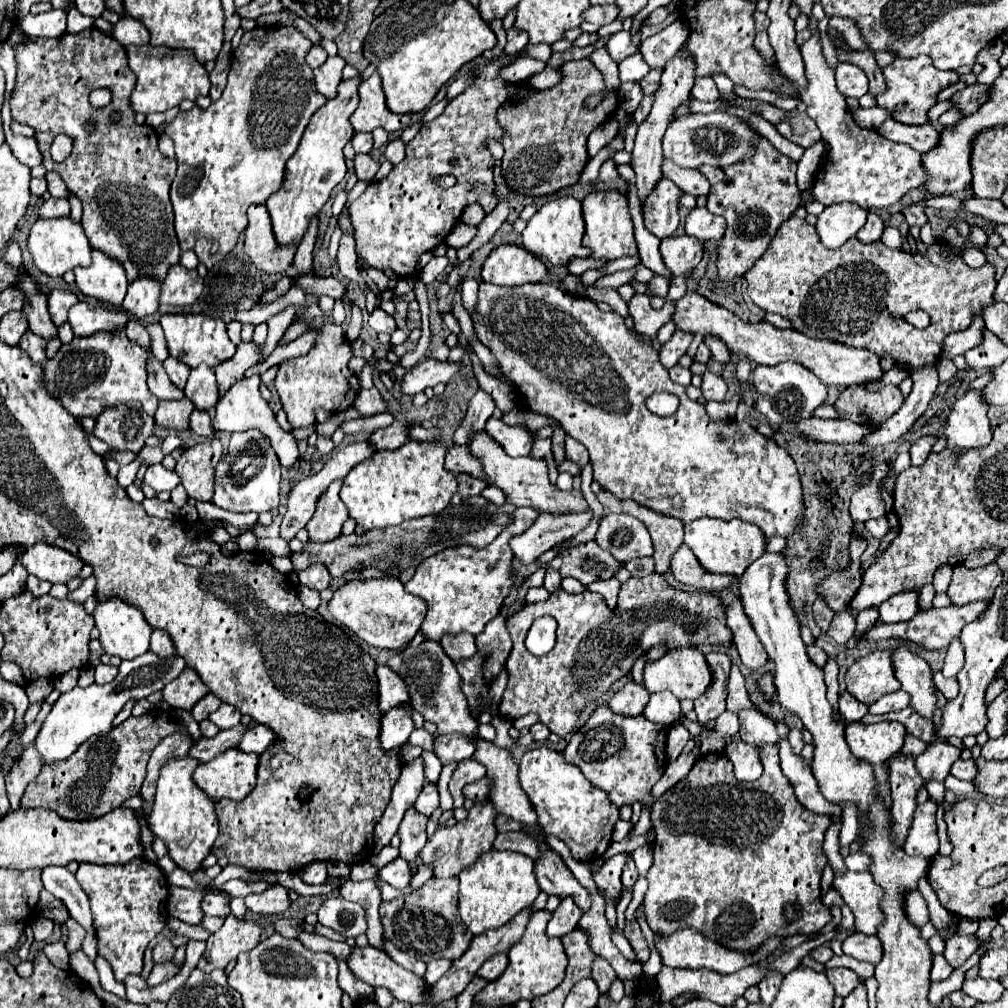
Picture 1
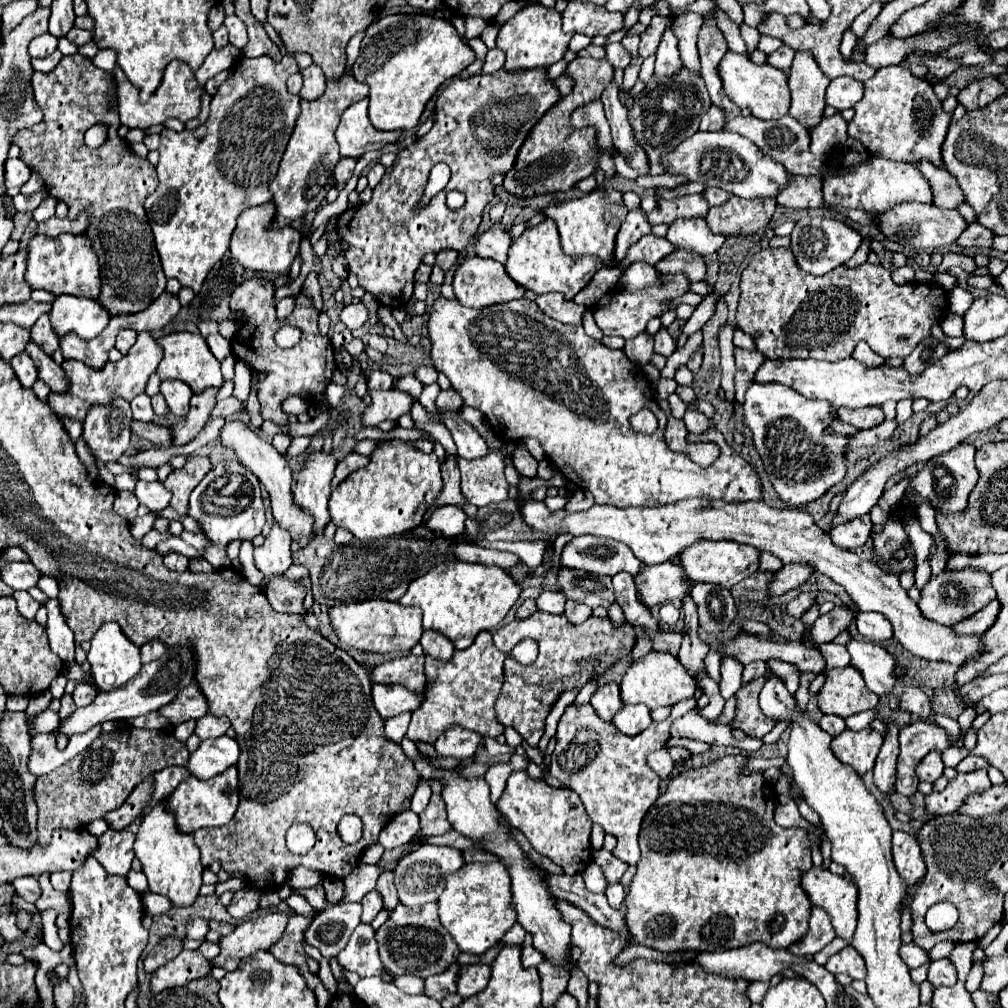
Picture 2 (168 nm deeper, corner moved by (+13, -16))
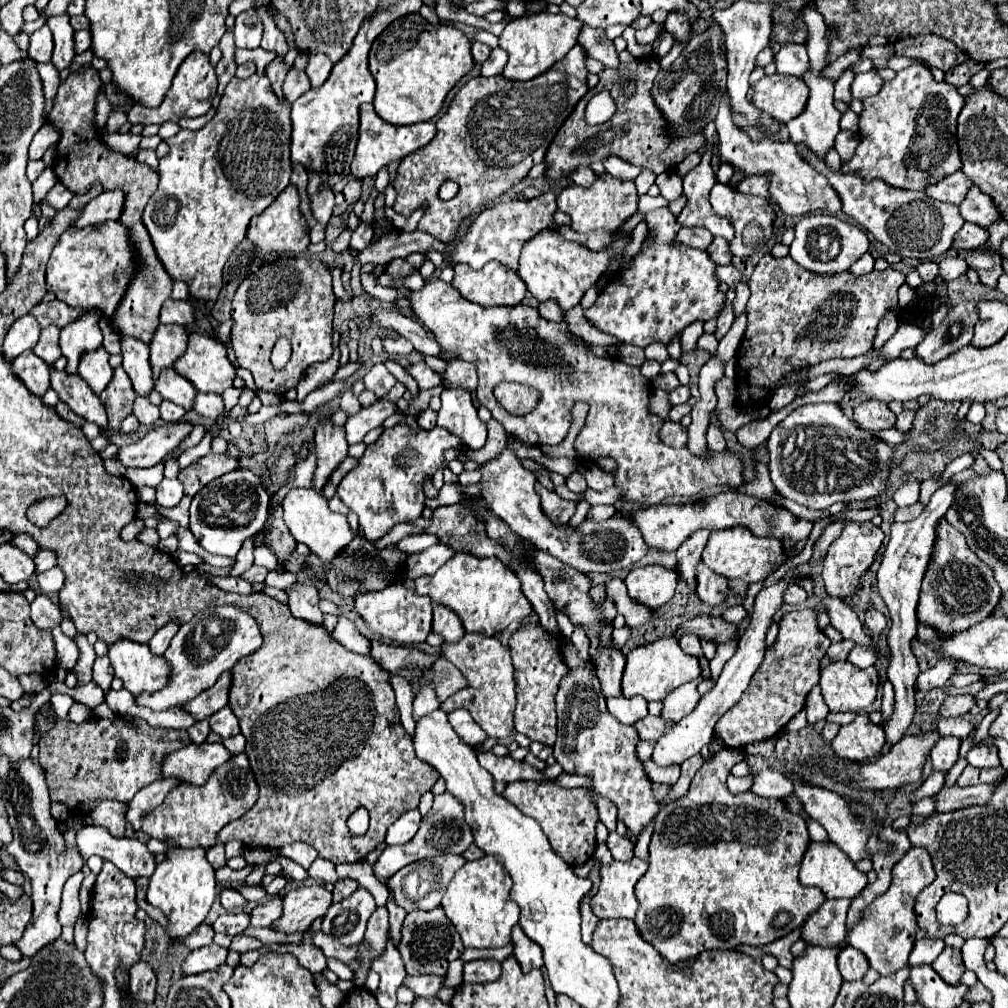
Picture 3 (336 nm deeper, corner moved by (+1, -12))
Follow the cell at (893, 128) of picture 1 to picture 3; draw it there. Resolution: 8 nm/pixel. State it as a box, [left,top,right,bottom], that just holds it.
[960,186,1002,228]

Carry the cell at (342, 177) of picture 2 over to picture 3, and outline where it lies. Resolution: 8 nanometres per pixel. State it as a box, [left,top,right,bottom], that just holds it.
[344,178,362,204]

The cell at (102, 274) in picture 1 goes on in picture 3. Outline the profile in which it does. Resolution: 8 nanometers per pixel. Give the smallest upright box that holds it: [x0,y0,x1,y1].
[60,310,102,374]

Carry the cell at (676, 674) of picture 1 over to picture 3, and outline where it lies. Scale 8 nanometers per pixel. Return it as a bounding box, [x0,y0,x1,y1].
[622,638,700,702]

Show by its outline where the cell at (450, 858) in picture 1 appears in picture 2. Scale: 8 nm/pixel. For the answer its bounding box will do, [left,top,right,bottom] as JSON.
[394,846,464,906]

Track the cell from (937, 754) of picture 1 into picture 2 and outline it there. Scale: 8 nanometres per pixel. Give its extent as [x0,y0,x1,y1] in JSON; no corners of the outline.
[916,752,944,782]

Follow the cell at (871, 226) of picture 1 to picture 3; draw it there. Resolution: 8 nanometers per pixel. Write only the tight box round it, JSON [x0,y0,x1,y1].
[848,252,874,276]

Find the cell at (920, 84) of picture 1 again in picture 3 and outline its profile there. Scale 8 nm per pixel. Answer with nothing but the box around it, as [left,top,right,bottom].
[840,64,964,190]

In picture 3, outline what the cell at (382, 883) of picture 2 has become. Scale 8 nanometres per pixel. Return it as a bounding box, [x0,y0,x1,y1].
[386,898,406,944]

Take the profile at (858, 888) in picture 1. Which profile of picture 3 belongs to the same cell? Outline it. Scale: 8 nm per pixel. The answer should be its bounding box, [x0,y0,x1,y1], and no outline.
[800,842,868,898]

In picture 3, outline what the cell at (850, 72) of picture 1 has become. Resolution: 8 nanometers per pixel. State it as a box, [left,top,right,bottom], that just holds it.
[852,70,884,98]

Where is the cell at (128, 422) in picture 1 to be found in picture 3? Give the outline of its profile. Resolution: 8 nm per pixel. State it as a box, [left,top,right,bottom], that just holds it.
[100,368,136,432]

